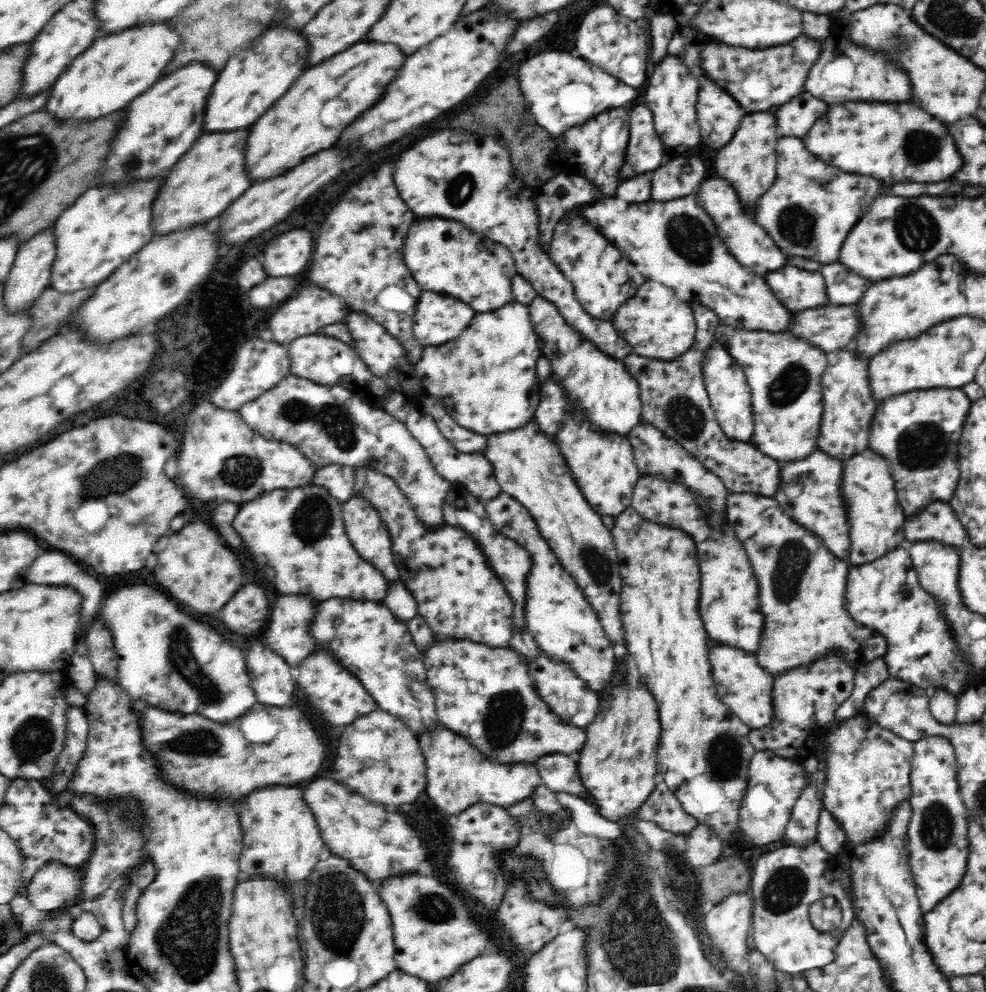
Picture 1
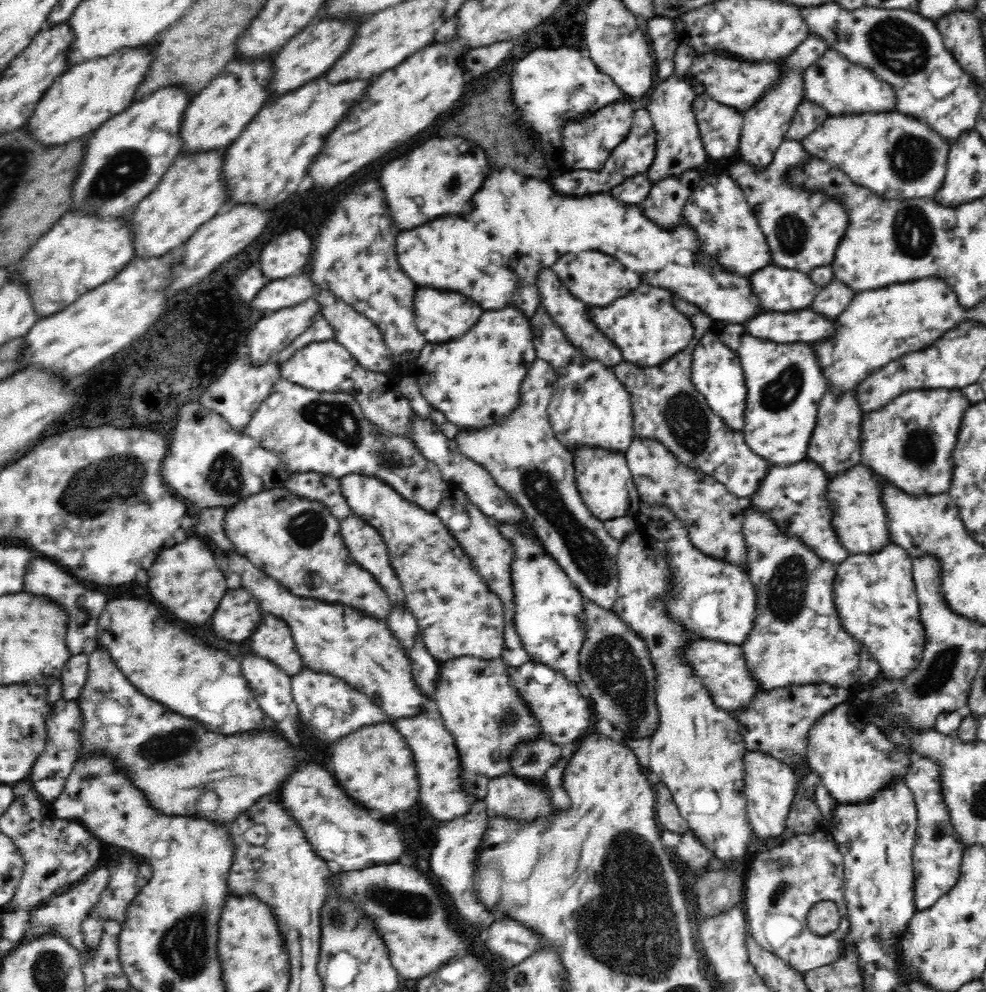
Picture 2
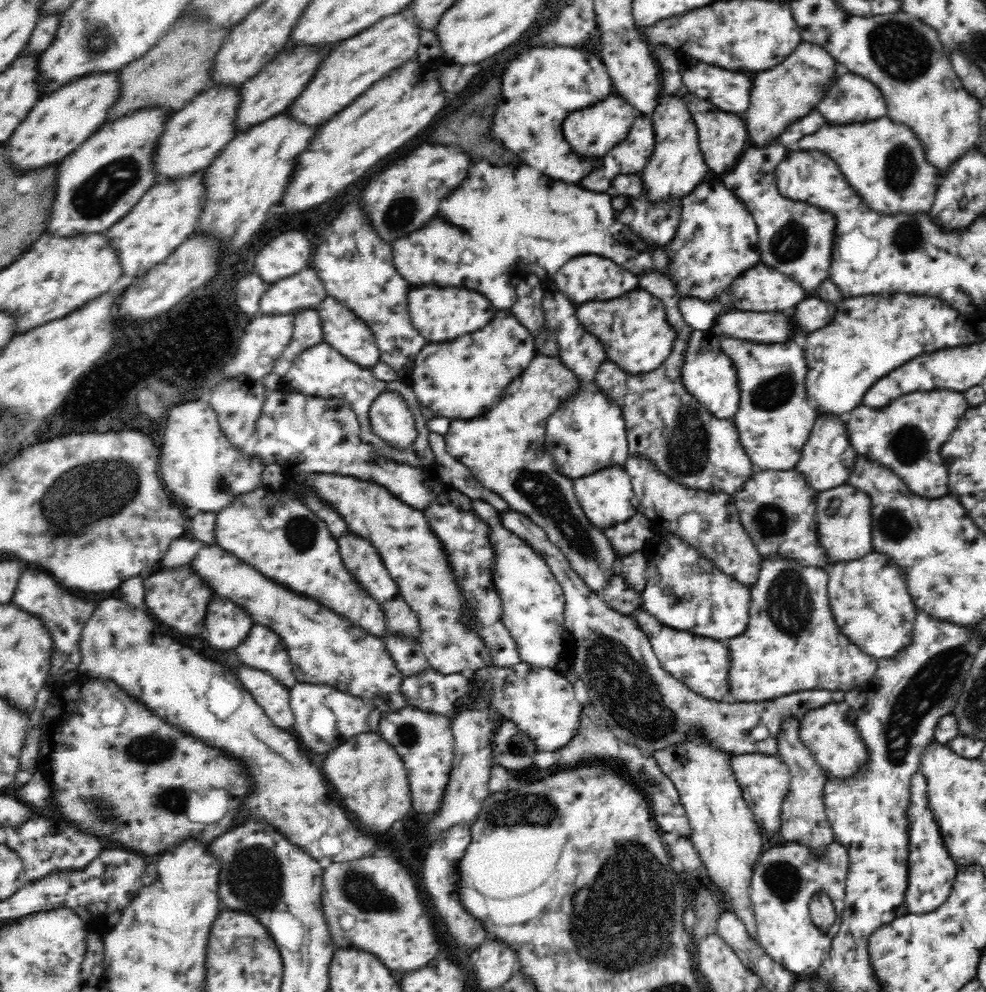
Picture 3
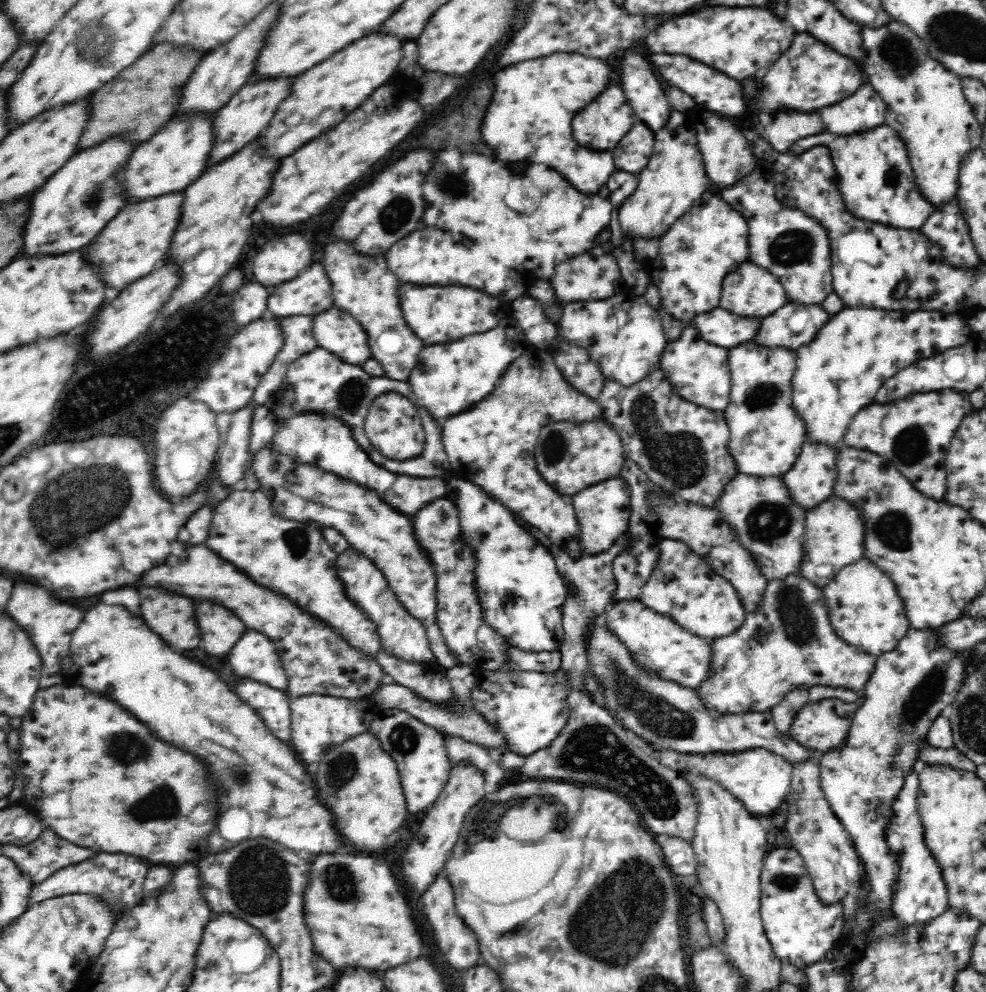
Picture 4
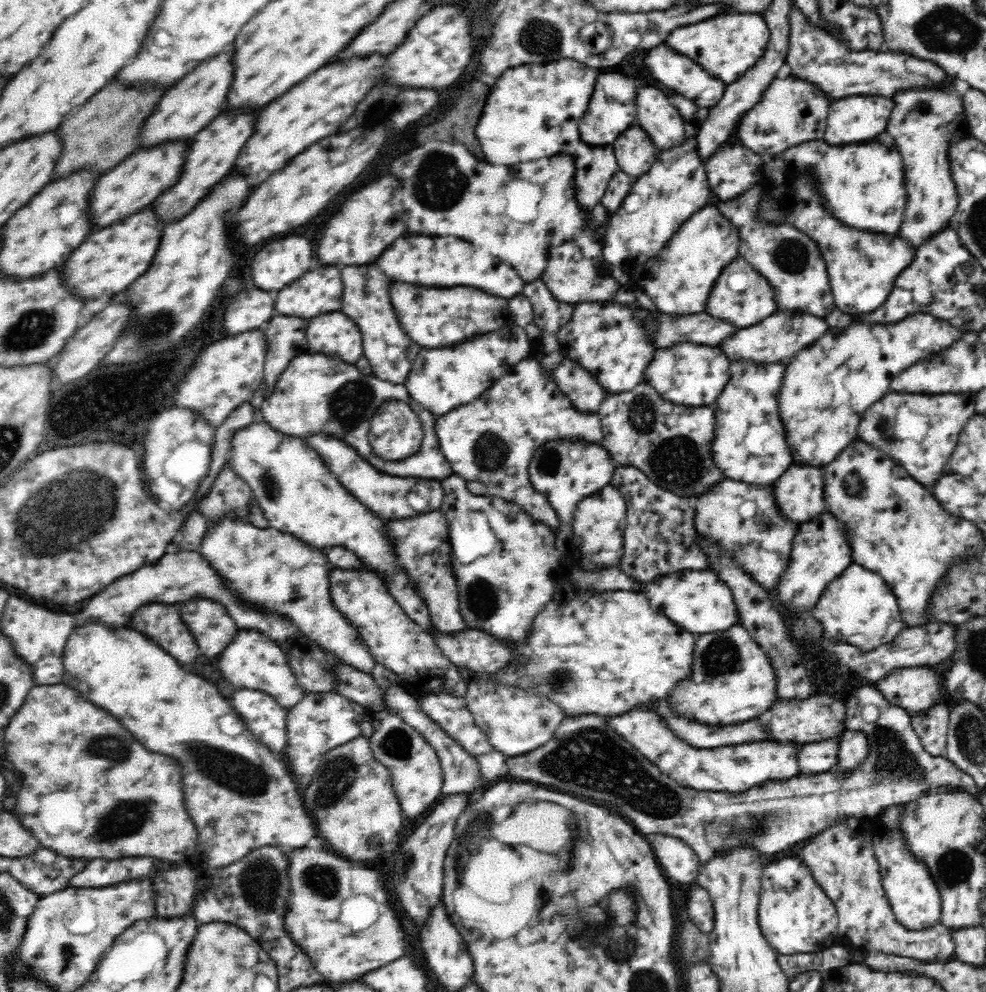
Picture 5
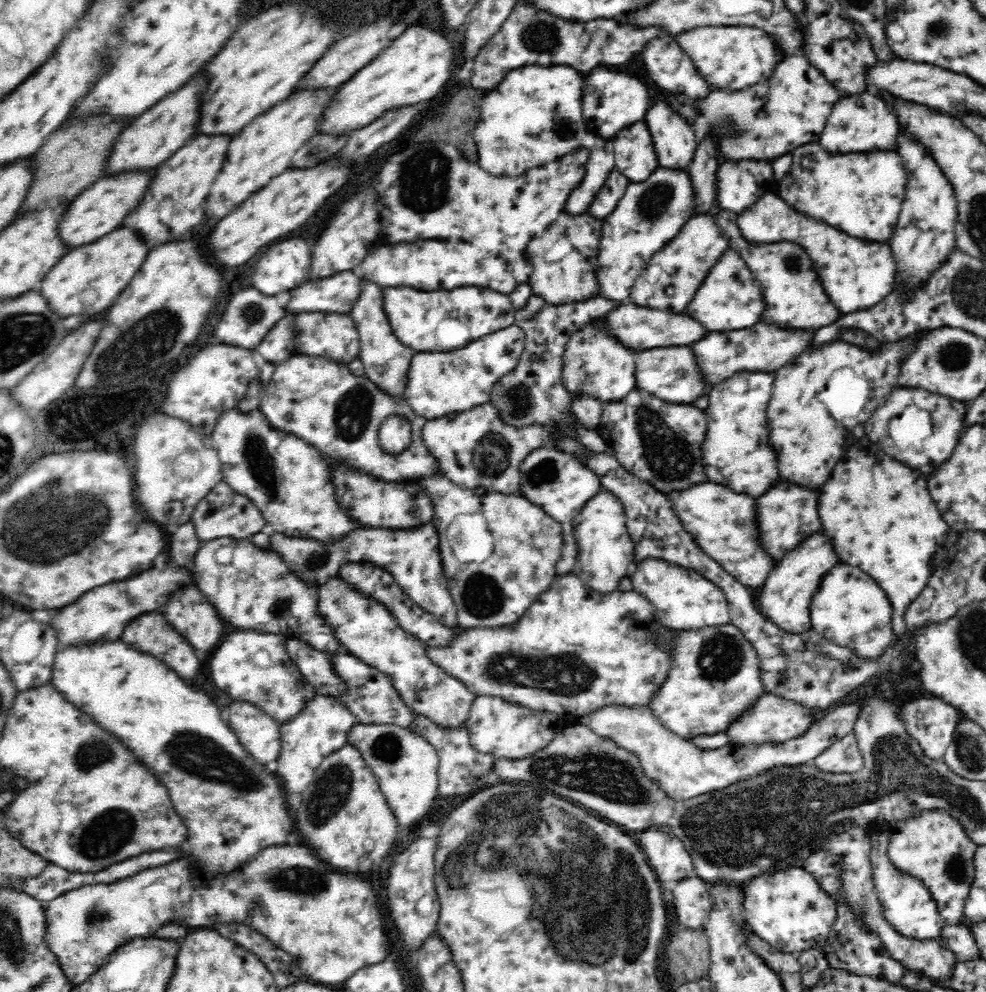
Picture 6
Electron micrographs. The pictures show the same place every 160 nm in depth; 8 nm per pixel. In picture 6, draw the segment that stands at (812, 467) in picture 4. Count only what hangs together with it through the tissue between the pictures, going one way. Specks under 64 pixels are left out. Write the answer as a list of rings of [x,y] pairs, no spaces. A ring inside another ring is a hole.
[[[784,479],[759,498],[759,524],[763,531],[763,547],[777,561],[784,558],[785,552],[795,547],[801,540],[822,529],[817,489],[800,485],[791,479]]]

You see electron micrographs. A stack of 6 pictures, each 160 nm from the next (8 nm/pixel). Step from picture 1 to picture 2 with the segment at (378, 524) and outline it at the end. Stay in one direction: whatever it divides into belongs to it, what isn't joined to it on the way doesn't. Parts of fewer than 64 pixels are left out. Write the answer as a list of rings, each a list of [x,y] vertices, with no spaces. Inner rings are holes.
[[[354,513],[341,519],[340,531],[354,561],[374,575],[374,578],[380,582],[380,585],[387,591],[388,598],[391,599],[391,605],[404,603],[405,594],[402,583],[399,575],[396,574],[395,568],[391,566],[391,554],[380,532],[367,521],[366,517]]]

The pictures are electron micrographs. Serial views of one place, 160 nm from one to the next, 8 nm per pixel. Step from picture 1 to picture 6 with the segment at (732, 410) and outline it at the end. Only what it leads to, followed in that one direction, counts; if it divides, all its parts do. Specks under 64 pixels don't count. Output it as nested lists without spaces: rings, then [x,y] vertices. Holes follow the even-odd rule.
[[[691,345],[658,347],[636,351],[636,387],[647,390],[660,400],[680,405],[692,405],[707,396],[713,386],[704,375],[703,366],[696,360]]]

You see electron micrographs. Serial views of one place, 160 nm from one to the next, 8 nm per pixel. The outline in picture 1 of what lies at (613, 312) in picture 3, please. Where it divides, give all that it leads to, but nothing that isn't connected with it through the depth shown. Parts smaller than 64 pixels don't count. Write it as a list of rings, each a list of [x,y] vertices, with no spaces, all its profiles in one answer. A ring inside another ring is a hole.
[[[648,280],[632,302],[619,308],[612,323],[619,330],[620,336],[630,343],[634,354],[671,361],[690,350],[694,344],[697,324],[691,305],[679,299],[672,287]]]

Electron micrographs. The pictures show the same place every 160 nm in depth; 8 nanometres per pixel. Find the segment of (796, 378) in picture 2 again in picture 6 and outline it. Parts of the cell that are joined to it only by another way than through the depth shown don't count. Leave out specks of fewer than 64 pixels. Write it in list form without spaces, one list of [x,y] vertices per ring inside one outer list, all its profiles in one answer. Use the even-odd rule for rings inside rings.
[[[741,370],[708,390],[705,408],[708,436],[703,442],[704,464],[710,480],[726,484],[737,494],[744,492],[759,498],[780,481],[780,460],[770,442],[768,421],[768,404],[774,385],[774,371]]]

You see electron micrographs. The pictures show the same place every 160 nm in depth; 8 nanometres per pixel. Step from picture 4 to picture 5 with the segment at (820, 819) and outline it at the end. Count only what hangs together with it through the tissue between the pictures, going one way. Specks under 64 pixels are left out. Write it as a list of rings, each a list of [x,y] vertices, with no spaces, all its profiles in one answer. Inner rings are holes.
[[[854,817],[838,819],[831,825],[826,825],[820,832],[813,834],[808,839],[808,844],[802,848],[802,860],[813,874],[814,880],[822,887],[828,898],[834,903],[838,913],[840,936],[848,938],[854,948],[864,951],[880,951],[900,956],[915,958],[923,962],[948,962],[955,952],[952,928],[942,922],[924,930],[908,930],[900,924],[894,916],[894,911],[885,895],[881,883],[881,872],[878,859],[873,847],[872,833],[864,829],[861,821]]]

